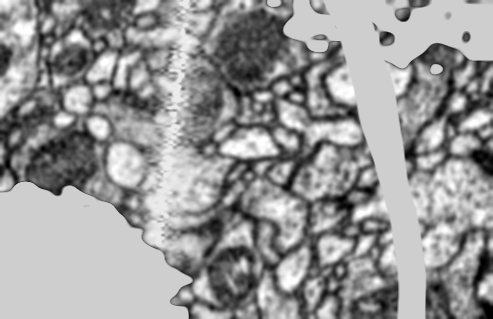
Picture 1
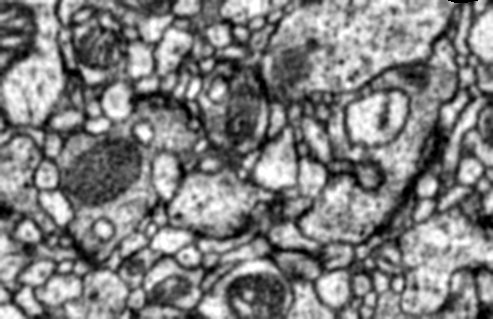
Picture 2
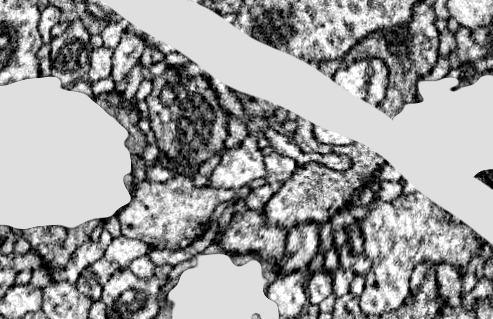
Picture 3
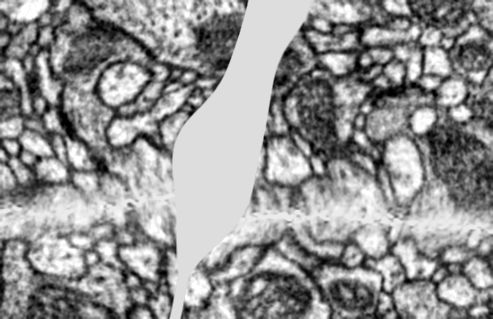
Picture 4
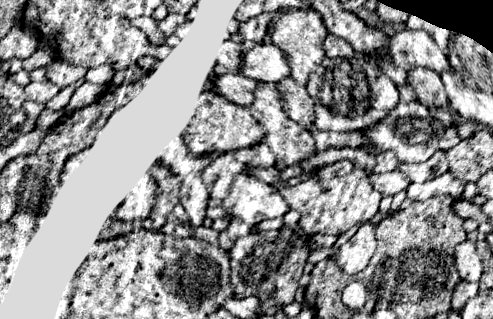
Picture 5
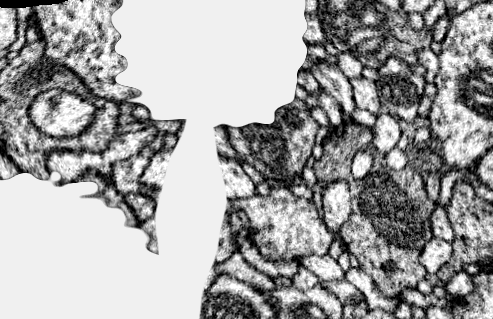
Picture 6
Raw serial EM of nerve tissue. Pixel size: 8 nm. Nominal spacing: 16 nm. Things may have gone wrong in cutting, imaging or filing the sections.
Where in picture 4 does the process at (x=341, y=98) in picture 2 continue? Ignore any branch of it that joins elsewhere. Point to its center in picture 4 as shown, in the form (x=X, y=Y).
(x=148, y=175)

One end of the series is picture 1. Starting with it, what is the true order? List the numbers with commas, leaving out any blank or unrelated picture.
1, 4, 5, 6, 3, 2

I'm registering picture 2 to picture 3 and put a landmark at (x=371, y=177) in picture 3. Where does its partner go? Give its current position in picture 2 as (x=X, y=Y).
(x=404, y=196)

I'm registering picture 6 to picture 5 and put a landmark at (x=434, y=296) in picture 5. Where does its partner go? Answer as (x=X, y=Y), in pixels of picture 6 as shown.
(x=417, y=208)

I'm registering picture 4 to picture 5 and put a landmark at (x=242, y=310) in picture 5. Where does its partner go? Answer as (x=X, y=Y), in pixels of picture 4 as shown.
(x=336, y=59)

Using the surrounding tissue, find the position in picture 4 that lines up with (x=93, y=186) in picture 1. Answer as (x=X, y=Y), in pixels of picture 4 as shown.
(x=440, y=193)

